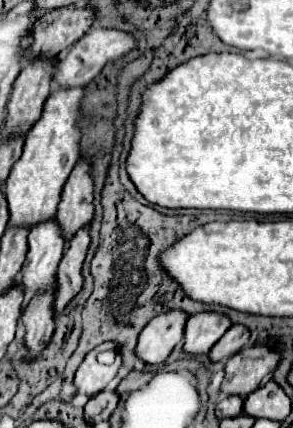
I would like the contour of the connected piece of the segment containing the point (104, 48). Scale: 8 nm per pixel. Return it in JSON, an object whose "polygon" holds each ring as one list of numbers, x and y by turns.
{"polygon":[[92,28,86,36,82,36,66,54,66,58,62,56,60,62,54,68,54,82,58,82,60,86,86,86,88,82,92,82,108,62,118,60,122,56,126,56,128,52,132,52,136,48,136,38,134,34,128,34,124,30,116,30,116,28]]}

